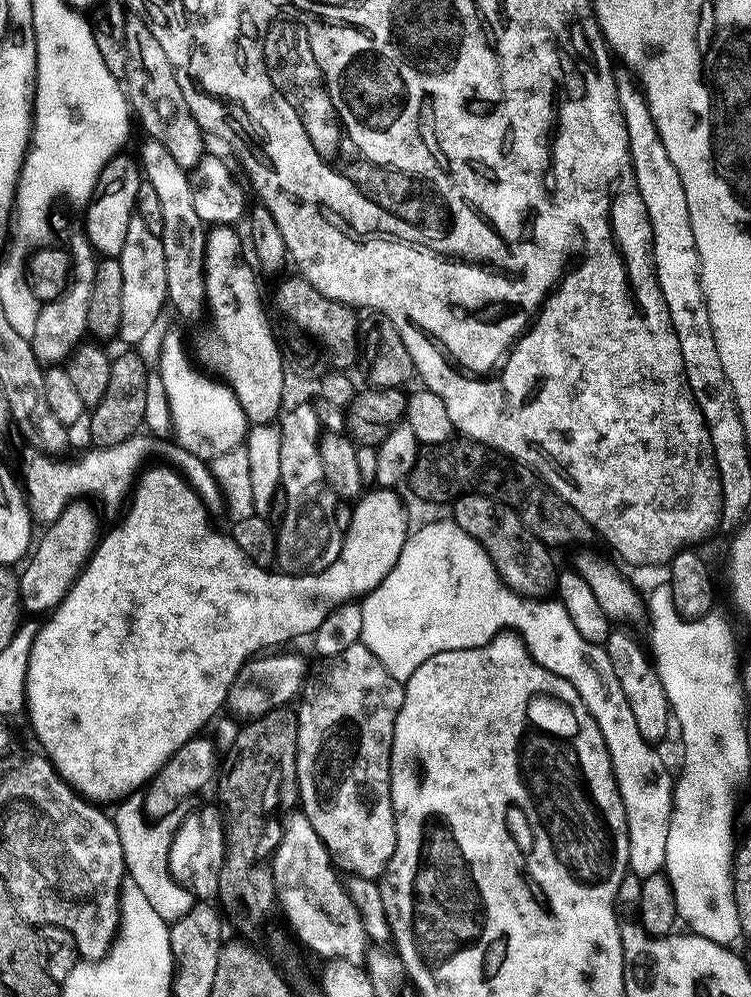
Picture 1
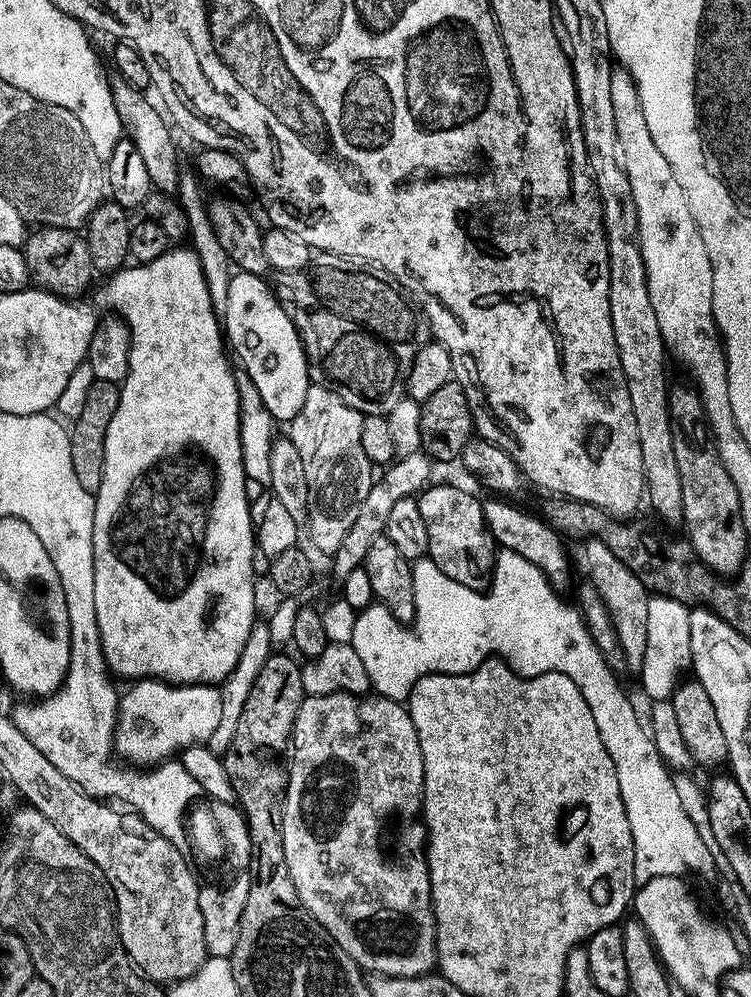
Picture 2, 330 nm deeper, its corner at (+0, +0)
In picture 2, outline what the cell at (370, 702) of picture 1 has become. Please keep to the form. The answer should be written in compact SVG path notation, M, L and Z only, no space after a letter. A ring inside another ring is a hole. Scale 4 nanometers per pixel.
M335 692L329 696L305 696L298 706L292 738L290 741L290 763L288 769L288 788L284 792L284 813L282 814L282 846L284 865L290 870L294 890L298 890L300 904L330 934L330 938L352 961L359 964L365 973L376 976L426 976L437 967L436 962L436 919L432 913L432 895L425 849L416 840L408 840L416 828L411 820L421 815L424 794L424 759L414 722L407 707L395 700L383 698L361 698ZM384 832L392 837L388 840L388 856L384 853Z

